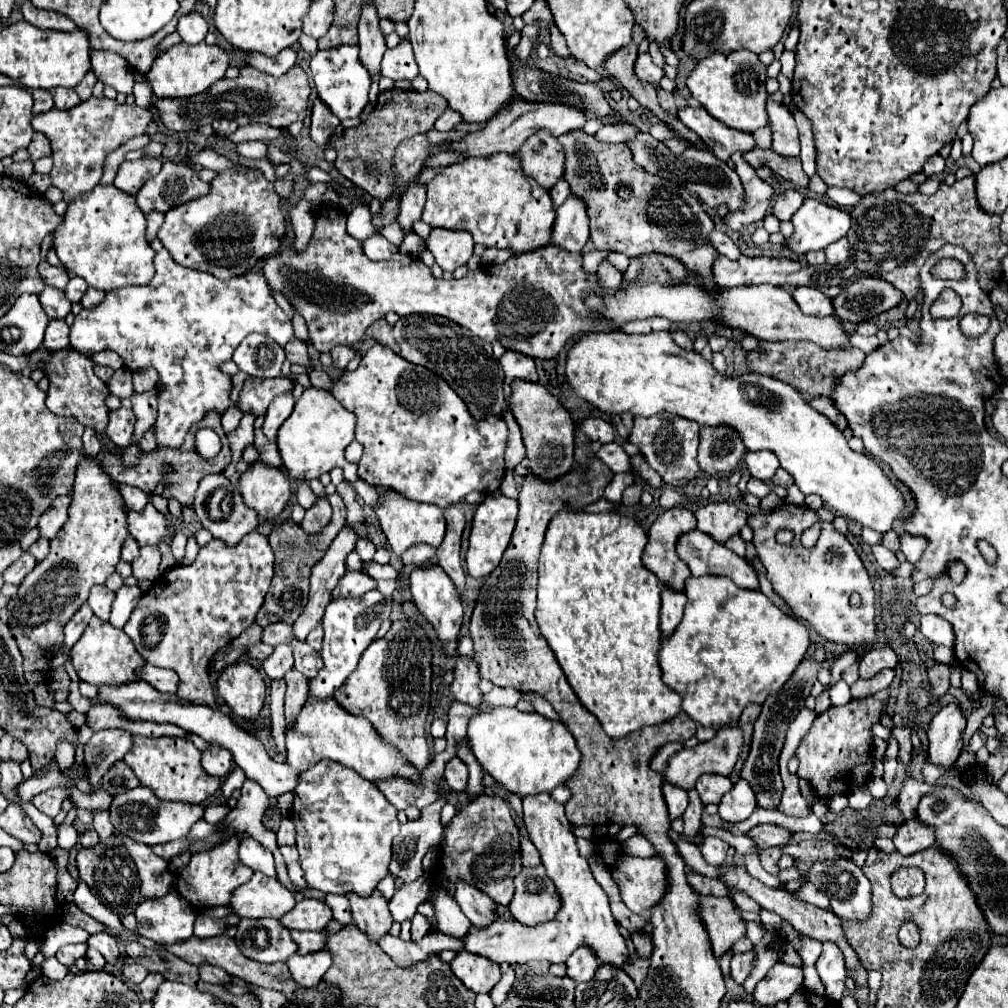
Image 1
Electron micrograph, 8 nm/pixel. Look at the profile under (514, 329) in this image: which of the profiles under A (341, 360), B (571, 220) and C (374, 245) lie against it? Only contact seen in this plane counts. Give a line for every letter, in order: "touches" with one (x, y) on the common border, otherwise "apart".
A: touches (340, 345)
B: touches (563, 249)
C: touches (374, 260)

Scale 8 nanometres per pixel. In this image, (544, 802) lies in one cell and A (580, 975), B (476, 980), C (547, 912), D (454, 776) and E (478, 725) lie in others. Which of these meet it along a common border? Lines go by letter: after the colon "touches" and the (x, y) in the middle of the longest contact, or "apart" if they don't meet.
A: touches (592, 951)
B: touches (482, 955)
C: touches (556, 893)
D: apart
E: touches (537, 793)

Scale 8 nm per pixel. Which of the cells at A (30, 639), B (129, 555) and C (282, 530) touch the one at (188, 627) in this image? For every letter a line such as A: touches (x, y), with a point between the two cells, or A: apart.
A: apart
B: apart
C: touches (270, 580)

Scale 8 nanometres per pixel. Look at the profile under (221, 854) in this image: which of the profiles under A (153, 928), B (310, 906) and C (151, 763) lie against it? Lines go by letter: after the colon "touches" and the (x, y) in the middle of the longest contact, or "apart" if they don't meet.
A: touches (186, 899)
B: apart
C: apart

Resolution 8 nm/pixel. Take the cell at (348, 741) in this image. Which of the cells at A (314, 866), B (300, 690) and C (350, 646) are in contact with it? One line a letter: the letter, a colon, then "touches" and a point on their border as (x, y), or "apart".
A: touches (341, 764)
B: touches (298, 714)
C: touches (320, 699)

